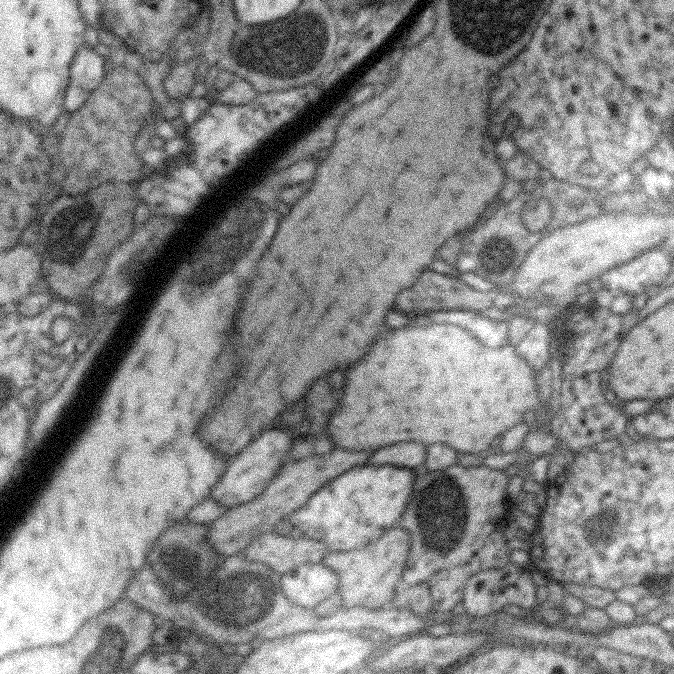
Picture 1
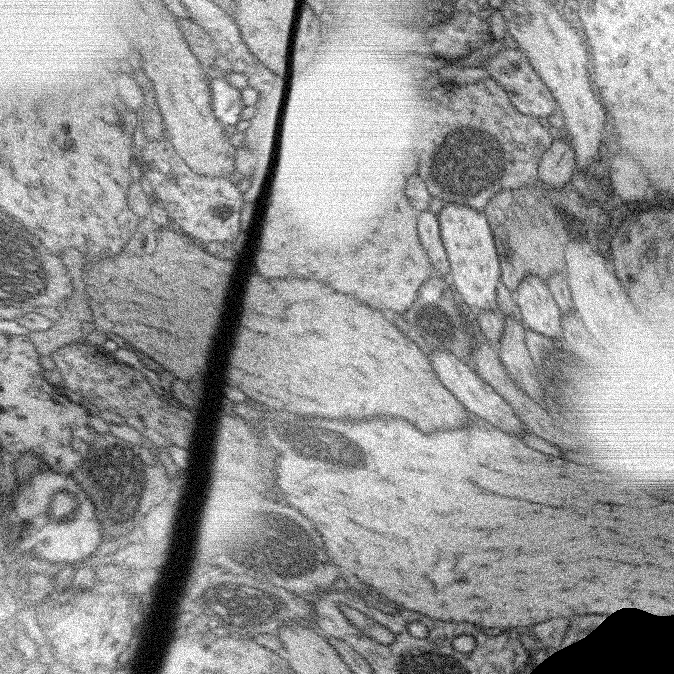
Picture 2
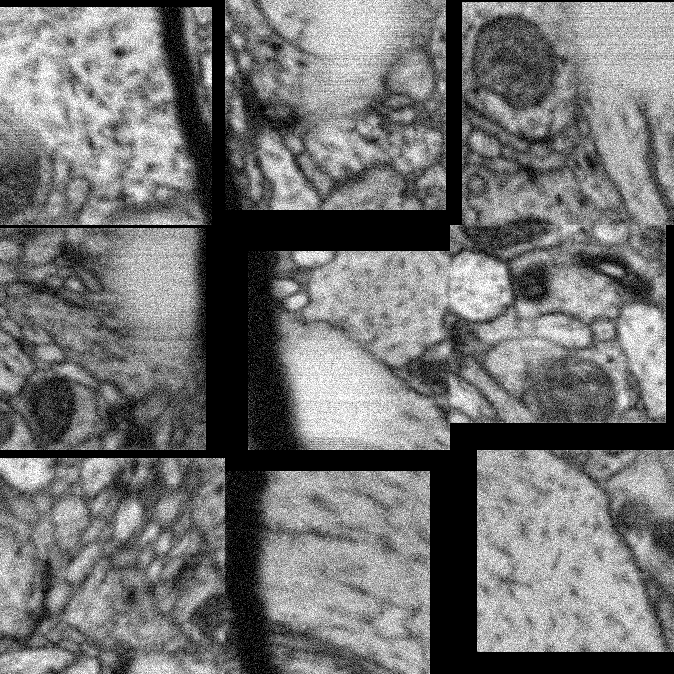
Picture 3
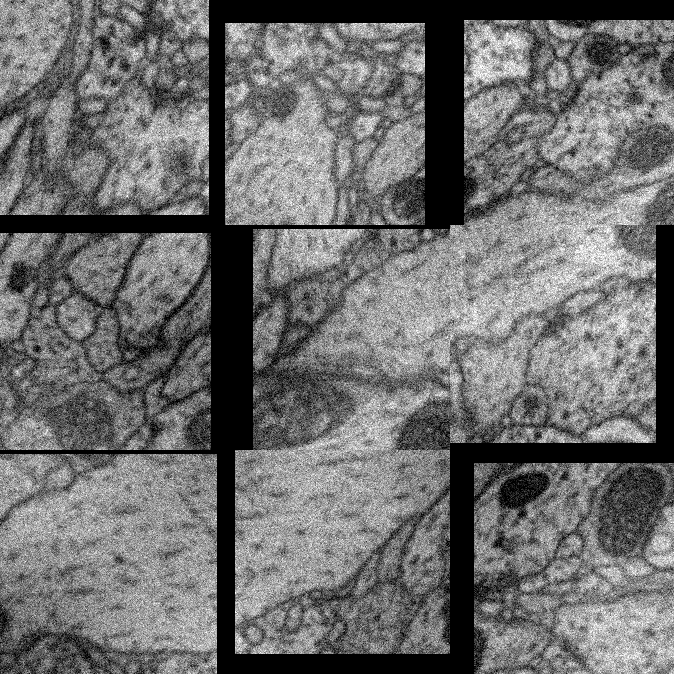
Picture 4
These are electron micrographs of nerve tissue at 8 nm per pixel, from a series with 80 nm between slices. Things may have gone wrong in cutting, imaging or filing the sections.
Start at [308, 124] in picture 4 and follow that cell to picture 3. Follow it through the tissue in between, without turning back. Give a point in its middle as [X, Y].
[384, 281]

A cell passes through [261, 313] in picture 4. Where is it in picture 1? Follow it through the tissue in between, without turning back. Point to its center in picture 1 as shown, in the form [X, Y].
[250, 474]

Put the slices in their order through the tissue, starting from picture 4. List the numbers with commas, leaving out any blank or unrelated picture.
4, 1, 2, 3

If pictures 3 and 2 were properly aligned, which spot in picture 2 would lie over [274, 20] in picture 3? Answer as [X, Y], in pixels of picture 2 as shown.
[273, 67]

